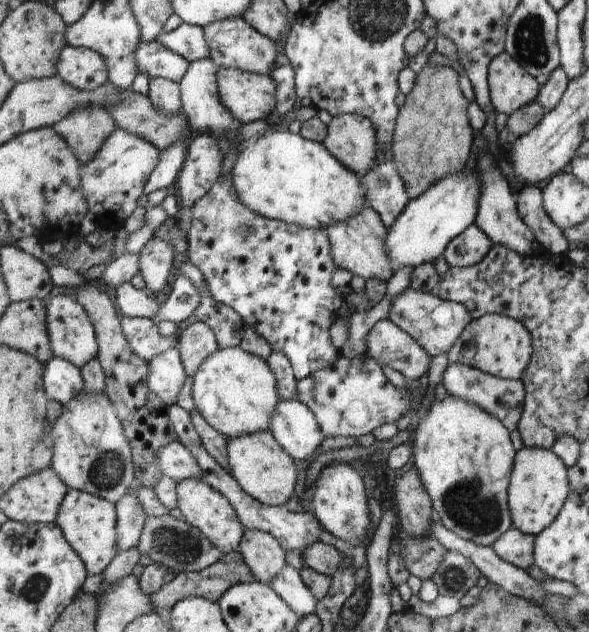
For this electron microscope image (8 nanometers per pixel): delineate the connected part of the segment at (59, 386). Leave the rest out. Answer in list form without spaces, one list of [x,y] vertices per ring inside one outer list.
[[[53,357],[47,364],[45,380],[46,391],[50,394],[50,398],[62,406],[85,391],[81,369],[61,358]]]

